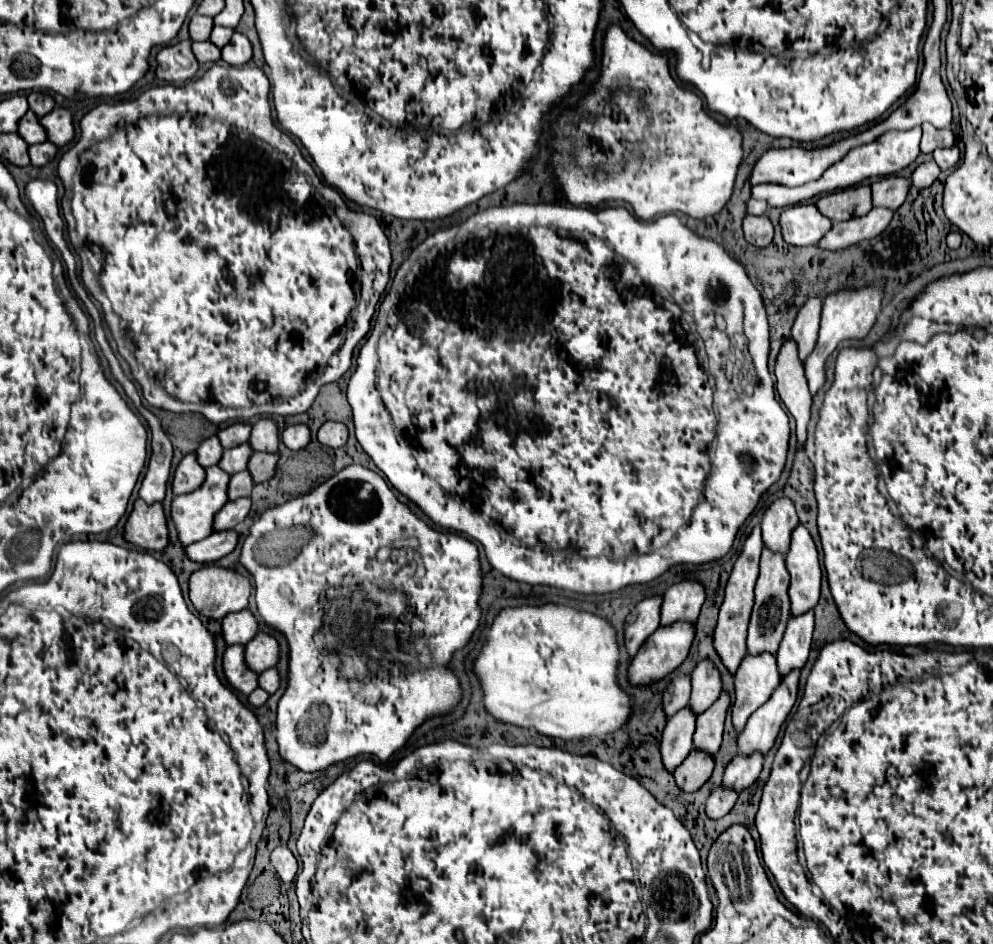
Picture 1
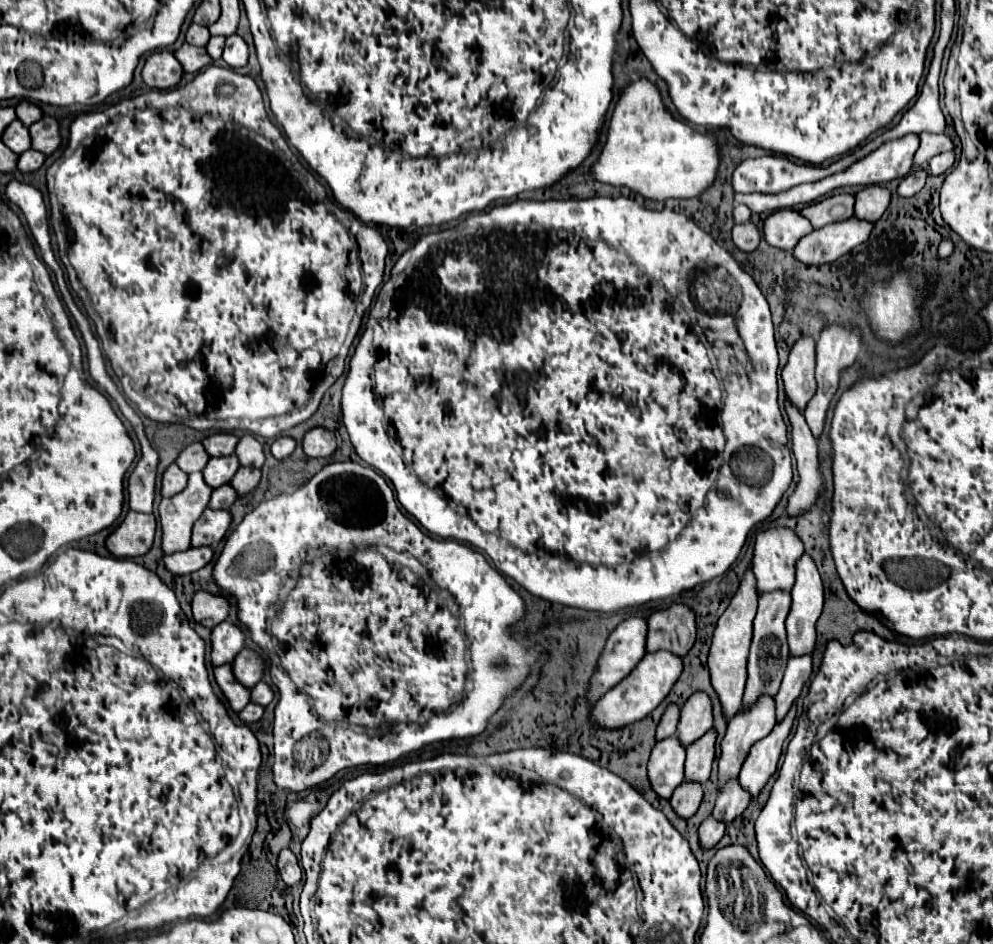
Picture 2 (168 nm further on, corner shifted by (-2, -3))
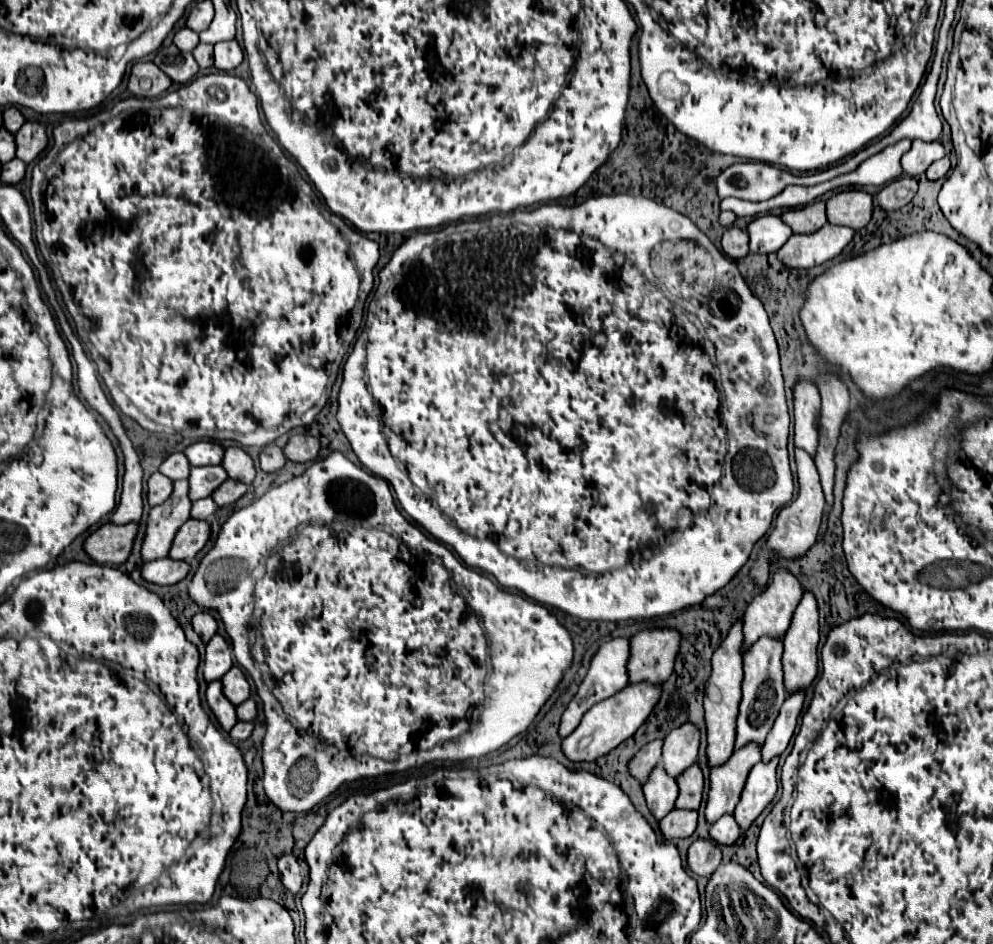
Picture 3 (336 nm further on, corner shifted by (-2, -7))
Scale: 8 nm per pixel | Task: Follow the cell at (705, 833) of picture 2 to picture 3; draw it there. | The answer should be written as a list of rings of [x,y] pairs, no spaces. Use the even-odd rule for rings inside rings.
[[[697,839],[689,847],[687,865],[695,875],[711,875],[721,863],[721,849],[717,843],[711,843],[711,839]]]

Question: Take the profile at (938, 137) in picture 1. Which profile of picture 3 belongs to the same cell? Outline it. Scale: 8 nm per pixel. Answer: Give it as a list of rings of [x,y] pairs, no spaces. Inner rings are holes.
[[[921,139],[913,141],[913,147],[903,155],[901,159],[901,165],[903,165],[903,171],[909,175],[909,177],[919,177],[927,171],[927,167],[945,157],[947,151],[945,147],[939,143],[939,141],[931,141],[931,143],[925,143]]]

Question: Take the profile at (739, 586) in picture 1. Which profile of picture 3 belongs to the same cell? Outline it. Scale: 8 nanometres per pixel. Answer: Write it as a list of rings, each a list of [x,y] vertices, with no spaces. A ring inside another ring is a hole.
[[[737,619],[723,643],[717,647],[711,659],[711,677],[705,685],[705,721],[707,721],[707,757],[709,765],[721,765],[731,757],[735,749],[735,715],[739,713],[743,681],[743,621]]]

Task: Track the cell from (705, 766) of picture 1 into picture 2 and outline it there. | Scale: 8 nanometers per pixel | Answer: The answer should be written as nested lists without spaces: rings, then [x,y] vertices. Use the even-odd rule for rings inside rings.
[[[681,783],[675,789],[669,803],[681,819],[689,819],[697,813],[701,799],[703,799],[703,787],[699,787],[699,783]]]

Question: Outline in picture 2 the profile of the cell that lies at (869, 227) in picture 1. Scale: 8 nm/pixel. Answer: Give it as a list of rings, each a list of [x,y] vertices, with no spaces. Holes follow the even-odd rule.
[[[845,219],[807,233],[793,249],[793,257],[805,265],[833,263],[853,247],[867,241],[873,223],[863,219]]]

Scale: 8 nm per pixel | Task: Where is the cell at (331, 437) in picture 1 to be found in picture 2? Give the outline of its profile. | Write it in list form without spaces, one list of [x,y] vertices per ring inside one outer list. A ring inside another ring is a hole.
[[[313,427],[303,435],[301,447],[307,457],[331,457],[337,449],[335,435],[323,427]]]

